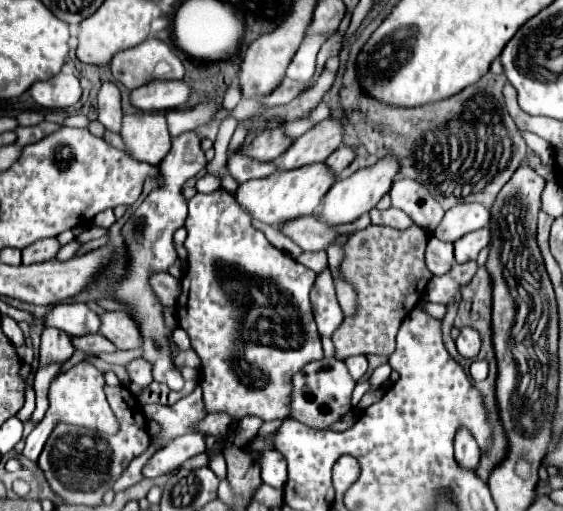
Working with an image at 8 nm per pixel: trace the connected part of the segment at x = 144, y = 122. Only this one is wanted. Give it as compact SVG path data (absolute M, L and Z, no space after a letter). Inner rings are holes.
M163 113L125 115L119 135L129 155L149 165L159 165L171 149L171 137Z

